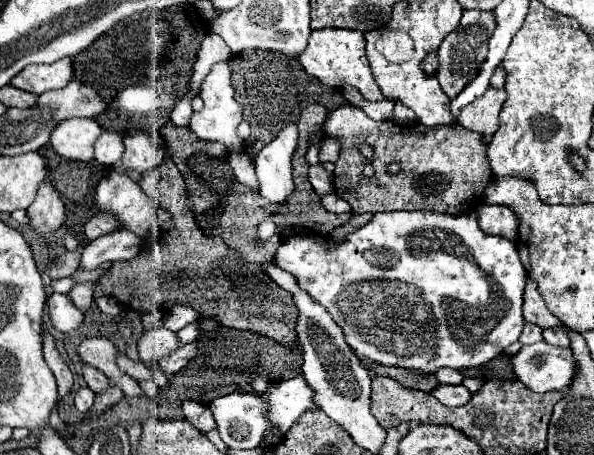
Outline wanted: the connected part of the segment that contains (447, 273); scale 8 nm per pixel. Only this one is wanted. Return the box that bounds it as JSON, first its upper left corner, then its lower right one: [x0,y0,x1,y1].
[276,212,526,374]

